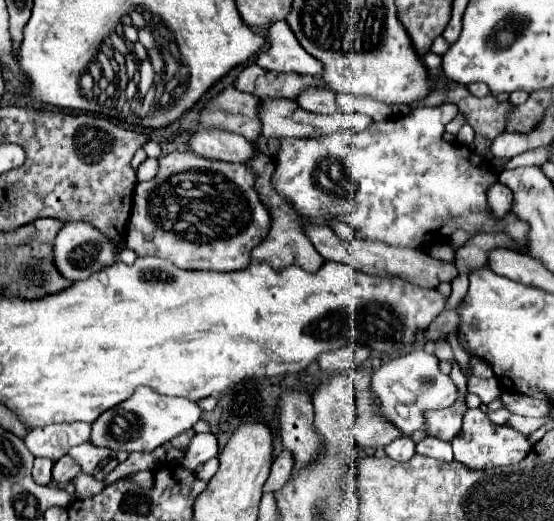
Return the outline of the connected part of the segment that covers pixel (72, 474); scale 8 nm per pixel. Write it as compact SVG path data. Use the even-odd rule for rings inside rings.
M66 454L66 456L62 456L58 462L54 462L52 480L54 480L56 484L68 484L68 482L72 482L80 472L82 472L80 464L74 462L74 460Z

